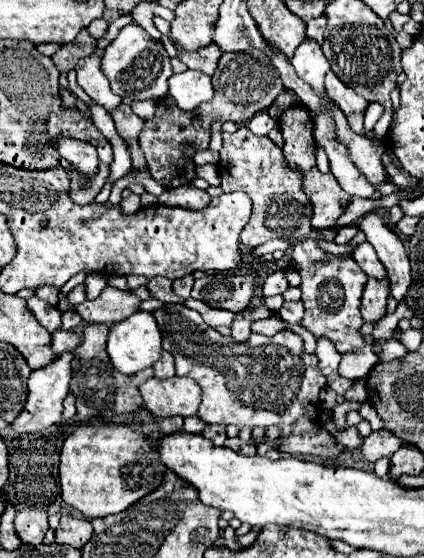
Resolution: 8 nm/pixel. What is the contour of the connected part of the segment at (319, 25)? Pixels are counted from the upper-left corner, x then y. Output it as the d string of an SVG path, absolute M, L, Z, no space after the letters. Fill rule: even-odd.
M326 16L310 20L310 22L306 24L306 28L308 28L308 36L314 38L314 40L318 40L318 42L322 44L322 42L324 42L324 28L326 28L326 22L328 22Z

